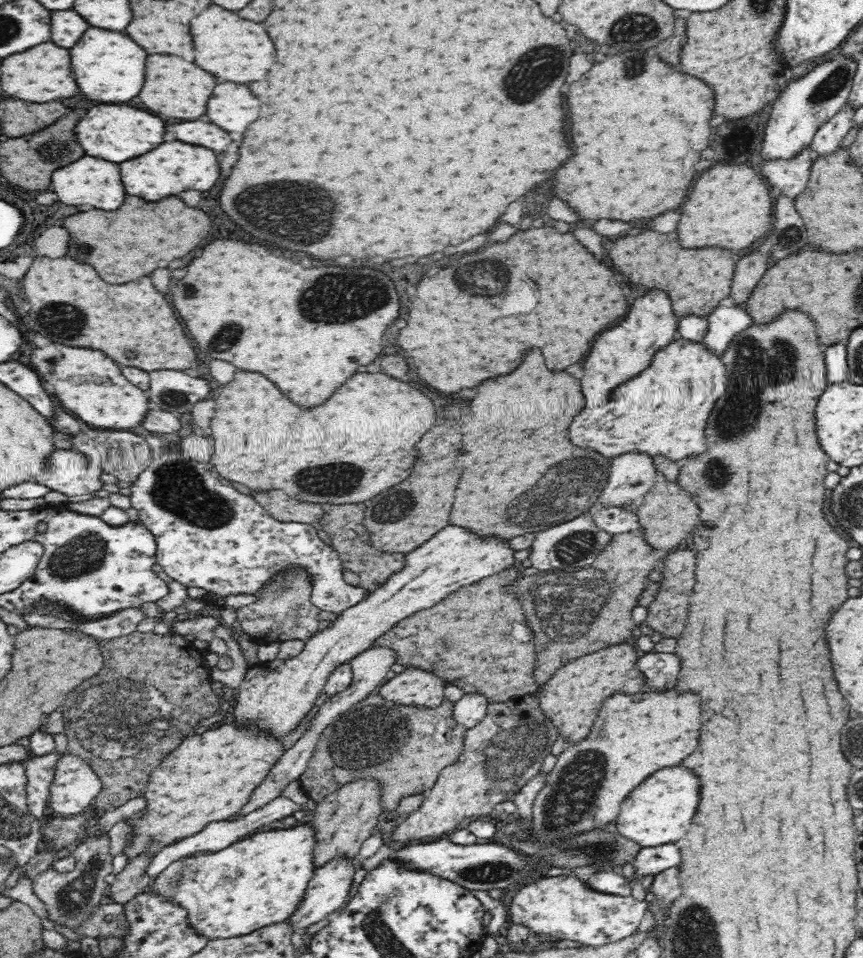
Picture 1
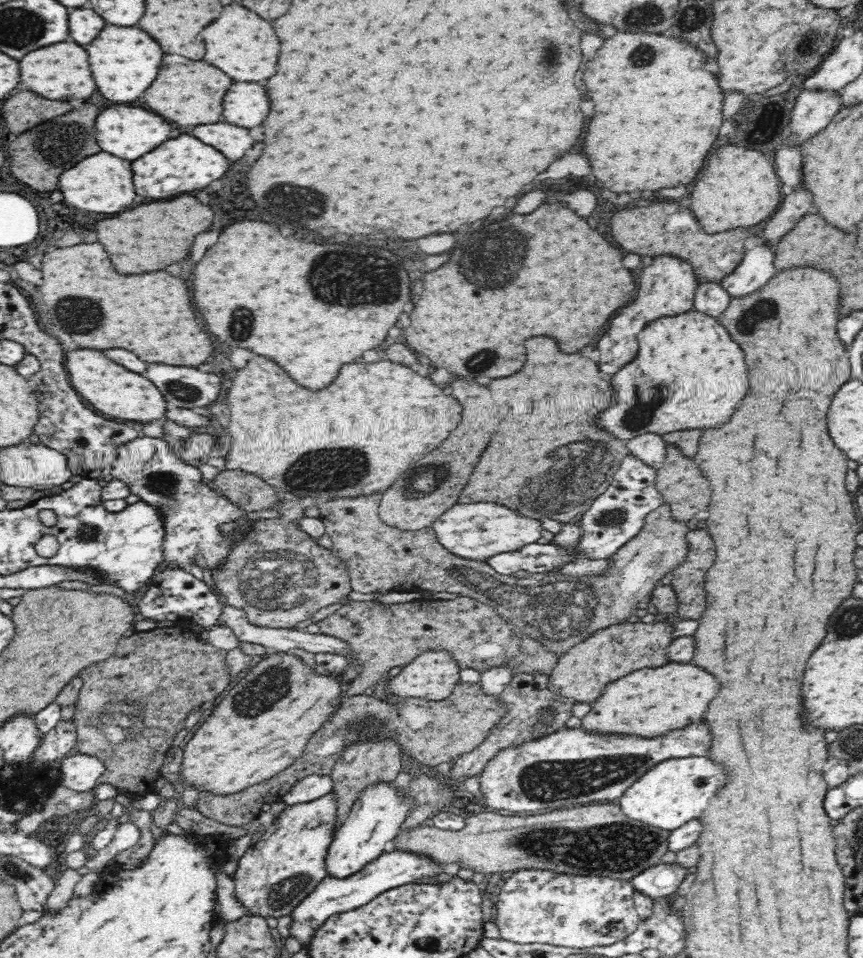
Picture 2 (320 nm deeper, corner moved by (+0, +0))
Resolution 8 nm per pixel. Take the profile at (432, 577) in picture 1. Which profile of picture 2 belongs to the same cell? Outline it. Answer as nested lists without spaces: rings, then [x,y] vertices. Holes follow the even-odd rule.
[[[460,503],[452,506],[450,512],[446,512],[446,516],[442,514],[435,520],[431,528],[436,534],[438,543],[446,548],[450,555],[476,563],[487,563],[494,556],[503,553],[519,552],[521,548],[536,543],[543,531],[541,521],[520,516],[506,506]]]

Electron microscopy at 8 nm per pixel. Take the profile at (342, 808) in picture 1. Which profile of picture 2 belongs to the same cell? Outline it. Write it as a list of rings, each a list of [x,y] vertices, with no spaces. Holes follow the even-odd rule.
[[[384,740],[384,742],[360,742],[350,744],[346,752],[338,758],[337,764],[331,772],[331,781],[333,787],[331,794],[334,794],[336,800],[337,813],[335,814],[334,832],[340,828],[346,819],[349,818],[350,812],[353,812],[358,796],[369,788],[383,782],[383,784],[393,784],[398,774],[400,774],[402,757],[398,745],[394,740]]]

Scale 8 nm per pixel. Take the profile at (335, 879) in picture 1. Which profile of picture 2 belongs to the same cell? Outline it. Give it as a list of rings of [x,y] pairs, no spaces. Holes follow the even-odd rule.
[[[378,782],[366,788],[358,796],[353,812],[350,812],[346,822],[335,829],[324,861],[327,876],[344,880],[358,874],[371,860],[384,852],[384,844],[388,840],[392,841],[398,836],[406,815],[414,808],[414,800],[411,800],[408,794],[404,798],[399,798],[392,784]]]

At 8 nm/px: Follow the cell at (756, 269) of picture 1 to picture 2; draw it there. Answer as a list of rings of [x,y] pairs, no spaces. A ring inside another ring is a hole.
[[[799,186],[794,192],[784,193],[781,206],[766,222],[762,230],[763,243],[775,247],[782,236],[790,232],[798,220],[812,211],[812,195]]]

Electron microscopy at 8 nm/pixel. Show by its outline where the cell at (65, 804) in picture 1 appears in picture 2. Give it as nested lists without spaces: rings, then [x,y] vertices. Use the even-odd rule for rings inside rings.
[[[84,752],[62,759],[58,768],[59,786],[74,792],[93,792],[97,778],[104,772],[103,761],[94,756],[86,756]]]

